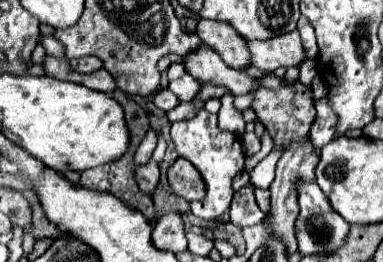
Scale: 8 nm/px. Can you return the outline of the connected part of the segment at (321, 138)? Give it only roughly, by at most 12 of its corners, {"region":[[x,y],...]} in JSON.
{"region":[[326,97],[316,101],[316,123],[310,143],[320,155],[330,143],[336,115],[326,105]]}

